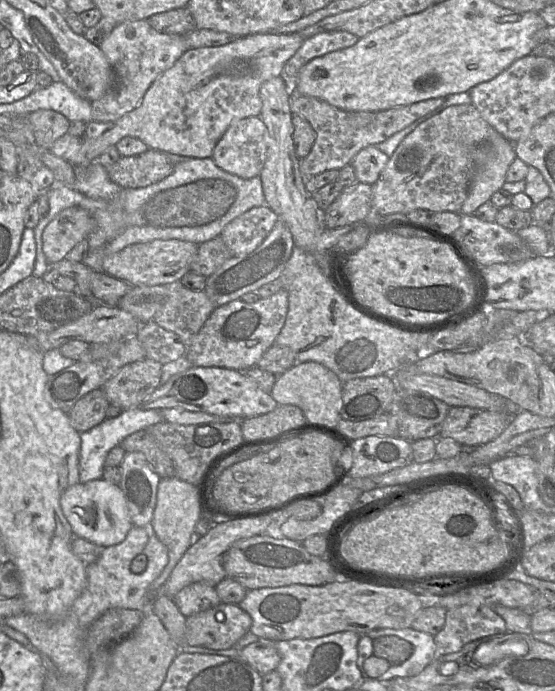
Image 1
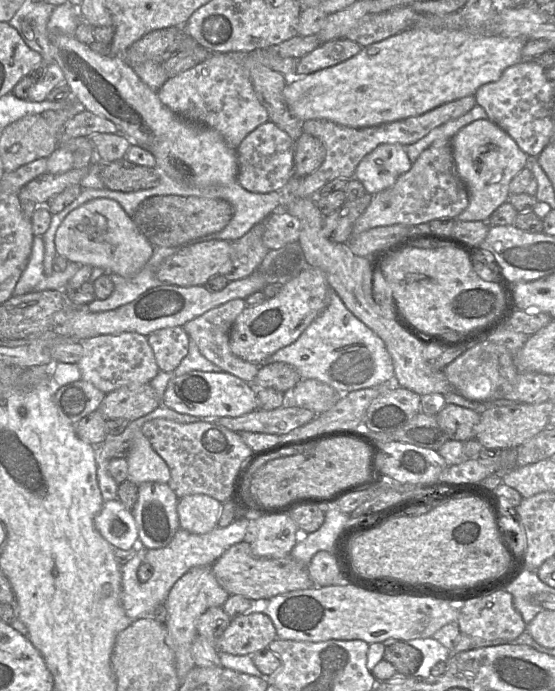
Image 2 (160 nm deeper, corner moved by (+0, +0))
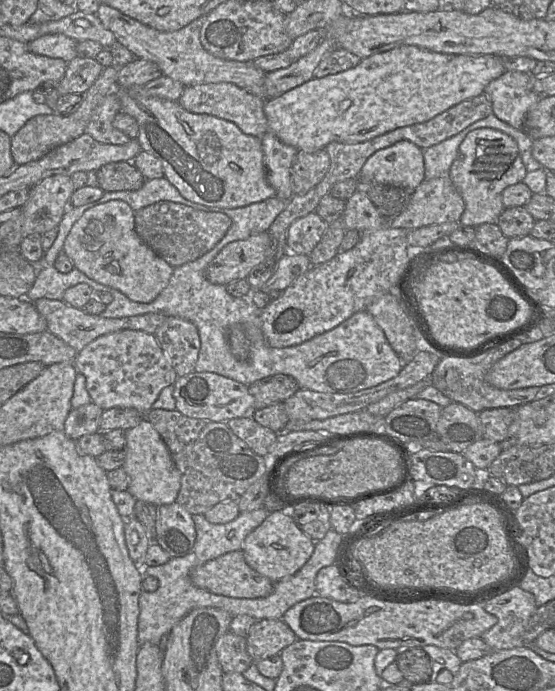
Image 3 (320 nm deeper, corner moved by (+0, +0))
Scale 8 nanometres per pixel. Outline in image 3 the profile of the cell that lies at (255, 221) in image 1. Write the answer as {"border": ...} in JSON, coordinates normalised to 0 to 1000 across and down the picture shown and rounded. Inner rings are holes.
{"border":[[[569,307],[533,317],[519,331],[519,363],[559,369],[591,327],[593,323],[584,320]]]}

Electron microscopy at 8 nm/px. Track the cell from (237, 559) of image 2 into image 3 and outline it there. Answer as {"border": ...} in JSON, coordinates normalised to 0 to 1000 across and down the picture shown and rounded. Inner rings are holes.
{"border":[[[436,796],[416,797],[353,821],[342,831],[348,845],[391,861],[422,865],[472,865],[490,858],[495,842],[452,822]]]}

